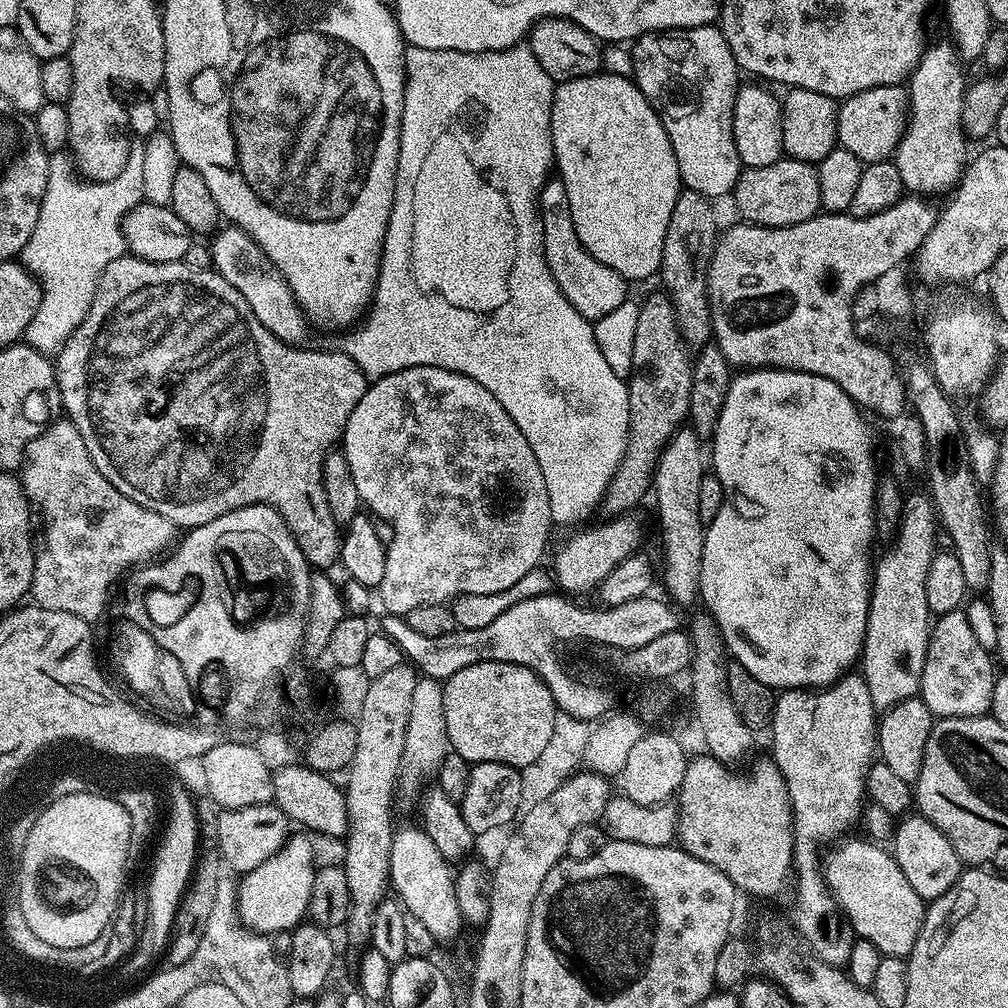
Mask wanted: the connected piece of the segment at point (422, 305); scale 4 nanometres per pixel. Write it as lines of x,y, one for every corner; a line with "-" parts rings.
524,42
515,44
513,48
493,52
405,47
404,105
400,119
396,189
384,239
384,252
380,256
376,295
359,327
345,335
349,336
342,344
342,351
354,358
354,362
358,362
362,374
370,382
380,380
386,374
406,370
410,366
438,366
466,378
474,378
478,386
486,386
486,390
490,390
490,394
494,394
494,398
502,402
502,410
506,410
506,414
514,418
518,430
526,434
526,442
530,442
530,450
534,450
534,458
538,458
538,466
542,466
542,478
546,482
546,494
550,498
550,514
553,521
560,525
580,519
595,504
597,507
601,503
628,445
630,402
626,381
618,378
618,374
614,374
614,370
606,366
606,358
602,358
602,350
592,329
593,321
582,318
582,314
578,314
578,310
570,306
566,294
562,294
558,282
554,282
550,266
546,266
540,225
540,191
548,183
554,168
550,134
553,91
554,82
544,73
538,58
534,58

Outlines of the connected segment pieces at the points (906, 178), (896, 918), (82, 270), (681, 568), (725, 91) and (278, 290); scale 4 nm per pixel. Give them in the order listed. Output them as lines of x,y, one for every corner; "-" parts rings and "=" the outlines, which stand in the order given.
951,43
936,44
933,48
931,45
925,47
924,55
916,64
916,69
913,70
906,84
910,115
908,126
904,130
904,136
900,139
899,146
896,147
894,163
905,189
921,198
933,198
932,196
940,196
943,192
945,194
951,193
960,183
961,176
964,175
966,167
964,145
966,145
966,139
962,126
962,102
966,81
964,82
964,74
960,67
962,67
962,62
=
864,838
848,840
829,860
827,857
823,874
839,911
859,939
874,942
881,956
906,958
911,954
922,930
926,902
914,894
914,886
906,882
906,874
887,847
=
133,143
132,152
128,155
126,166
122,172
118,174
118,178
110,178
106,182
79,182
80,184
71,184
70,181
63,180
62,177
56,176
56,174
49,175
48,181
46,182
46,194
42,194
42,202
40,203
40,209
38,210
38,222
34,222
34,234
30,234
30,242
26,242
26,246
20,252
18,257
19,263
24,265
24,269
26,269
29,274
34,276
38,283
40,283
40,305
34,314
34,318
30,318
30,326
26,326
26,330
22,337
23,343
28,344
34,350
38,350
45,354
55,353
60,345
70,338
70,334
74,334
74,330
78,330
78,326
84,321
86,314
90,310
90,306
94,302
94,294
98,290
98,282
102,278
106,266
110,266
110,262
114,262
114,258
125,255
126,247
121,223
124,220
124,216
127,215
136,204
139,204
144,200
144,191
142,190
143,153
143,143
=
677,431
660,451
654,477
656,516
660,519
660,540
664,543
664,588
668,591
667,599
676,606
697,603
706,531
698,514
698,490
706,475
706,448
694,433
684,431
=
704,24
700,28
647,32
631,45
630,51
636,84
658,114
670,138
670,146
674,146
681,185
687,191
709,198
727,197
735,188
742,171
738,146
734,146
734,102
736,89
741,87
742,79
734,54
730,54
730,46
726,46
726,38
720,33
719,27
=
225,227
215,233
214,239
216,241
211,241
210,247
215,271
219,272
222,278
226,278
226,282
230,282
230,286
234,286
238,294
242,294
242,298
246,298
250,310
254,310
254,318
258,318
262,326
269,328
285,344
299,345
303,341
300,339
304,336
306,321
290,286
282,278
274,262
266,258
264,251
241,228

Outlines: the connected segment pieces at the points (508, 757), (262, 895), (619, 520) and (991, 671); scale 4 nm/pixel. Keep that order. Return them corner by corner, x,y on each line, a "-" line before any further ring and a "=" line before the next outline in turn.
482,661
476,665
468,666
466,669
458,670
452,677
443,681
444,697
442,698
442,706
446,706
446,734
448,735
449,749
458,754
462,754
462,758
468,760
469,765
481,764
482,762
502,762
511,768
522,769
529,766
530,762
534,762
536,758
549,744
550,736
554,729
554,720
557,713
554,698
551,697
551,691
540,680
538,674
530,671
526,666
511,664
510,662
500,661
=
289,835
275,856
239,877
238,916
244,928
257,934
287,933
308,916
317,865
312,864
312,844
304,836
=
625,514
609,519
609,524
588,528
562,545
554,564
557,585
561,589
564,587
563,591
568,594
588,592
591,588
599,589
610,572
641,547
640,539
644,532
634,517
635,515
=
957,610
954,612
947,612
942,616
936,616
934,623
931,625
928,633
928,653
926,654
926,666
922,670
922,678
920,679
920,691
918,693
921,700
926,702
926,706
931,710
933,717
943,718
949,716
950,718
970,718
971,716
987,716
990,713
990,698
994,694
994,682
998,675
998,668
994,663
994,656
991,651
982,648
981,643
978,642
977,635
974,634
973,627
967,621
967,614
964,610

